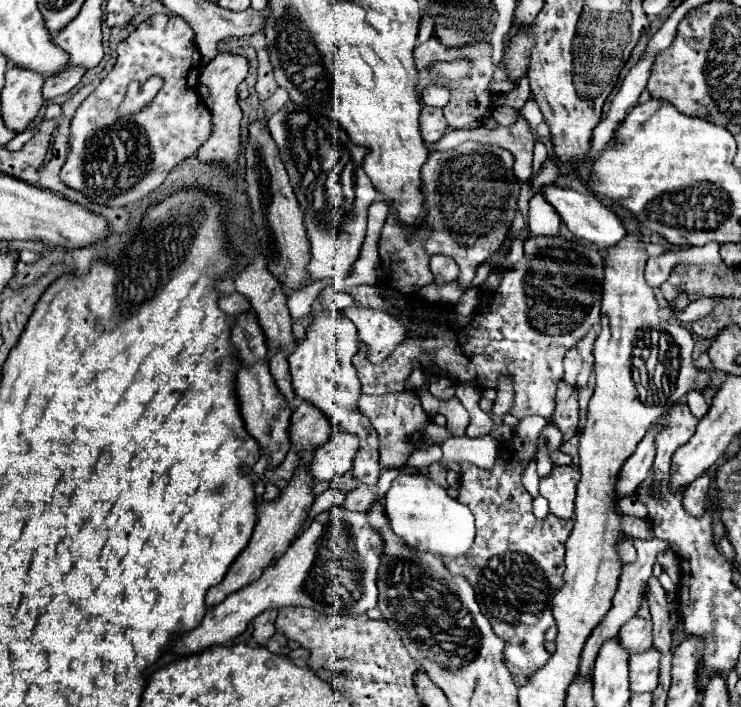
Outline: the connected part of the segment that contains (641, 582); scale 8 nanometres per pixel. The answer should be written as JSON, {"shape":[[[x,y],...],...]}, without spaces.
{"shape":[[[623,536],[622,540],[632,540],[632,542],[634,542],[634,546],[636,546],[636,550],[638,550],[638,558],[636,558],[636,562],[626,564],[626,566],[622,568],[620,584],[618,584],[618,590],[616,590],[616,594],[614,594],[614,602],[612,602],[610,614],[608,614],[608,616],[604,616],[604,620],[602,620],[602,622],[592,630],[590,638],[586,640],[586,646],[584,646],[584,650],[582,650],[579,674],[593,675],[596,654],[598,654],[600,646],[602,646],[608,638],[614,638],[614,636],[618,634],[620,626],[622,626],[626,620],[630,620],[632,616],[636,616],[636,610],[638,610],[638,606],[640,606],[640,596],[646,594],[648,578],[652,576],[652,564],[654,564],[654,558],[656,558],[660,552],[668,552],[668,550],[672,550],[668,542],[658,540],[658,538],[652,538],[652,540],[638,540],[638,538]]]}

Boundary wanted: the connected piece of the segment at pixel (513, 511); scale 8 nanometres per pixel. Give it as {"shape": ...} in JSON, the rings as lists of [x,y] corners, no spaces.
{"shape":[[[528,416],[520,420],[520,426],[514,428],[514,438],[510,442],[500,444],[500,462],[496,462],[496,470],[480,470],[476,466],[468,466],[468,462],[462,466],[460,486],[457,501],[468,506],[474,514],[476,525],[476,540],[472,544],[472,550],[460,560],[446,562],[446,568],[454,576],[464,576],[474,592],[476,600],[482,608],[482,614],[492,624],[492,630],[504,640],[504,662],[512,676],[526,676],[530,678],[536,670],[540,670],[550,654],[544,648],[544,632],[554,624],[552,618],[552,598],[554,594],[564,586],[564,542],[572,530],[572,518],[564,520],[554,514],[548,514],[544,520],[536,518],[532,512],[532,496],[522,486],[522,470],[528,464],[528,460],[536,452],[536,438],[540,428],[548,420],[540,416]]]}

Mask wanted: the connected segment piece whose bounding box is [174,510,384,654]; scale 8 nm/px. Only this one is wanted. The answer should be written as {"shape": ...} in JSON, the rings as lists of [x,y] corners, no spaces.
{"shape":[[[324,510],[290,544],[280,560],[268,566],[256,582],[232,592],[224,602],[210,608],[196,630],[176,640],[174,650],[180,654],[196,654],[208,646],[226,644],[242,634],[256,614],[268,608],[308,606],[320,614],[360,616],[378,606],[376,580],[382,558],[384,540],[382,534],[370,526],[368,512],[346,512],[336,524],[332,512]]]}

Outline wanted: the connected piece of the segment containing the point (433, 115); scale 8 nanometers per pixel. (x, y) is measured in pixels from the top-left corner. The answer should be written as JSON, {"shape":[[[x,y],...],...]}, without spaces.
{"shape":[[[422,106],[420,112],[420,132],[424,142],[434,144],[442,138],[442,134],[446,132],[446,120],[442,116],[440,108],[432,108],[432,106]]]}

